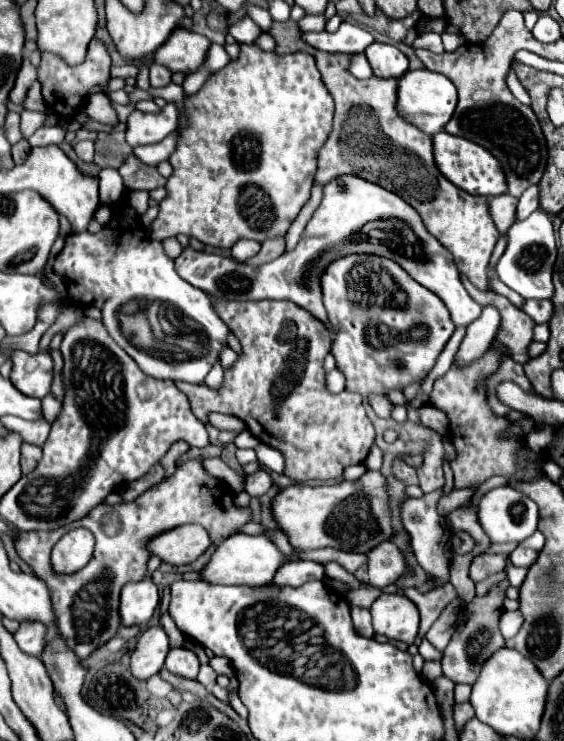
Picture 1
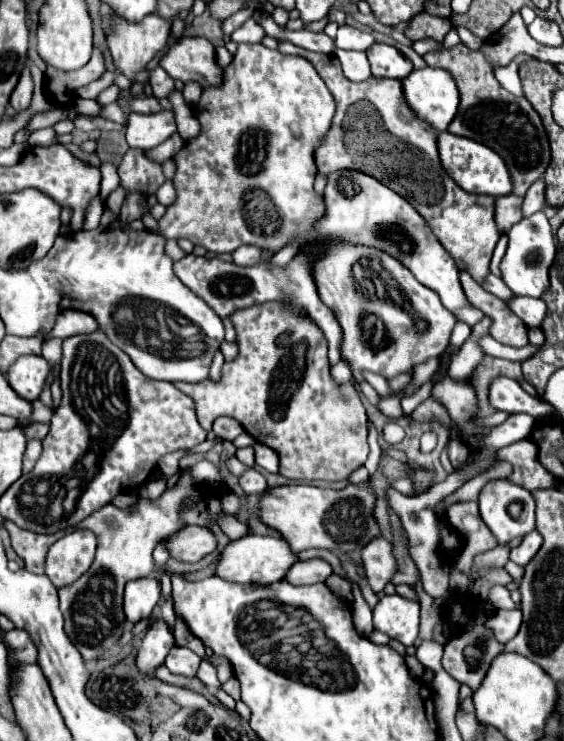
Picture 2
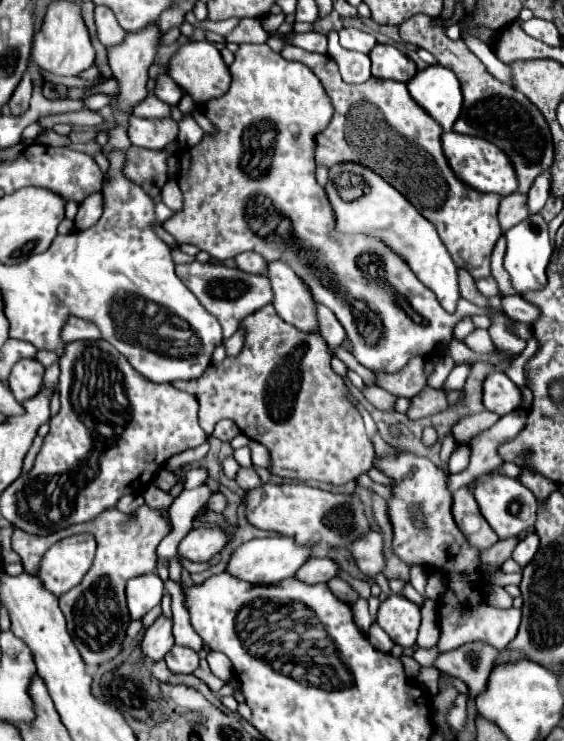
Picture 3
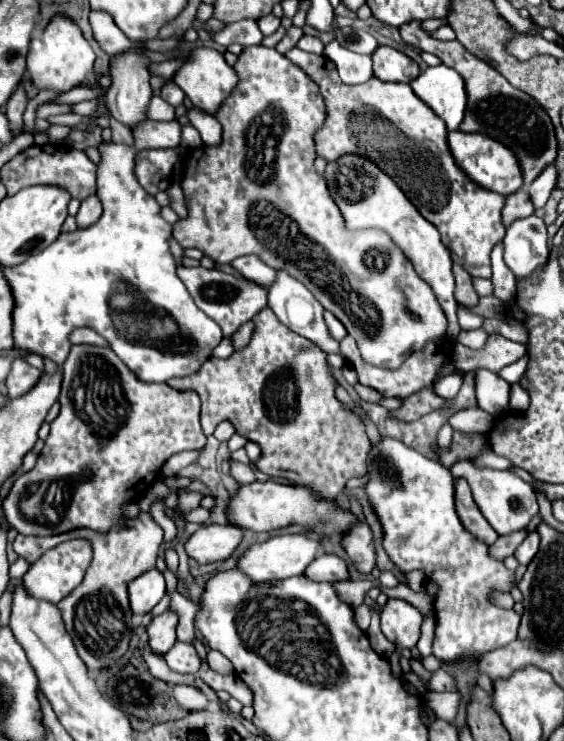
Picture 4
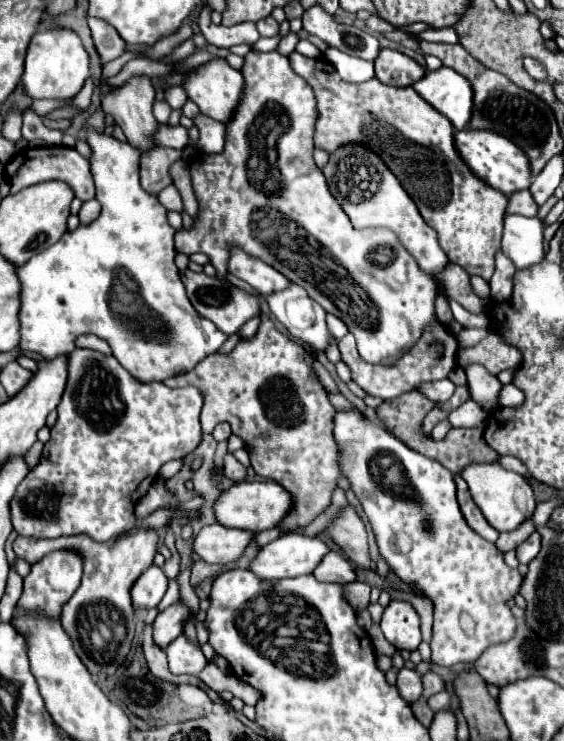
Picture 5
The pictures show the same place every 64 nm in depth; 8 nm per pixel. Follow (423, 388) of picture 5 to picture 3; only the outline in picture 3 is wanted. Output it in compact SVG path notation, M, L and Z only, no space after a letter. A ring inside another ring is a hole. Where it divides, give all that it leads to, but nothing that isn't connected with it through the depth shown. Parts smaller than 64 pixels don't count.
M458 364L454 366L454 370L450 372L450 376L446 378L442 390L462 390L464 388L464 382L468 378L468 372L470 372L470 366L468 364Z

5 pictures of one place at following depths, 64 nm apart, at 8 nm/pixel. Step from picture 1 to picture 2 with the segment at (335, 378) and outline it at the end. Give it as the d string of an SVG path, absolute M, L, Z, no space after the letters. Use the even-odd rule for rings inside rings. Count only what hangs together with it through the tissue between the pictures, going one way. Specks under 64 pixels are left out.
M338 362L338 364L334 364L332 366L332 376L334 376L334 380L336 382L352 382L352 372L350 372L350 366L346 364L346 362Z

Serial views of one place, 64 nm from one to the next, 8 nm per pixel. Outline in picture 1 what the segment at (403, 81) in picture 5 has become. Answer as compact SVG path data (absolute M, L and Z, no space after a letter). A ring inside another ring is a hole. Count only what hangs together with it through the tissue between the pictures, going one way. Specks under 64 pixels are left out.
M374 42L366 48L366 56L378 78L400 78L408 70L408 58L396 46Z

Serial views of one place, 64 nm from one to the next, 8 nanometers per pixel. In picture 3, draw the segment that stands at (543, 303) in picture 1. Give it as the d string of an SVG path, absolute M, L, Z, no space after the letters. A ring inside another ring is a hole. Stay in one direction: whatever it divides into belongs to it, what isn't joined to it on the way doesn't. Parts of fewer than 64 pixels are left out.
M514 294L514 296L506 296L502 298L502 310L506 312L506 316L512 316L512 320L516 322L524 322L524 324L534 324L534 320L538 318L540 310L532 304L528 304L522 296Z

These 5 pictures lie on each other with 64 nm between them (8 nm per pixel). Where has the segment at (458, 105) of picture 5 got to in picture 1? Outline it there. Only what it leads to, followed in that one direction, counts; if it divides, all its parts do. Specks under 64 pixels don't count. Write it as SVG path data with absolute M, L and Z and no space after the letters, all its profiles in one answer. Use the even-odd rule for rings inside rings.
M422 68L422 70L408 70L398 80L398 110L400 110L400 114L404 116L404 120L418 126L426 134L436 134L436 132L444 130L444 126L448 124L448 120L454 114L456 102L458 102L456 86L444 74Z

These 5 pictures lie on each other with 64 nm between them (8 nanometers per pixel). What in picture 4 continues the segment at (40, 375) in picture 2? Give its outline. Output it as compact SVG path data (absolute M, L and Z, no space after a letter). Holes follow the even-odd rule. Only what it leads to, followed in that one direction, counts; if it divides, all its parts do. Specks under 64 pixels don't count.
M16 358L8 376L6 376L6 388L8 388L8 398L18 398L26 394L40 378L40 370L32 368L26 364L22 358Z

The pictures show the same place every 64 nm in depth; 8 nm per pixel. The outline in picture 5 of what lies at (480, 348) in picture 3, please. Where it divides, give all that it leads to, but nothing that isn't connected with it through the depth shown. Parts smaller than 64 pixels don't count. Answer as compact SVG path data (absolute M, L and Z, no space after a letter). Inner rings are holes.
M464 328L464 330L458 334L458 342L460 342L460 346L474 346L474 344L478 344L484 336L486 336L486 330Z

